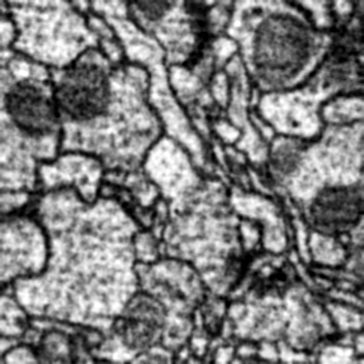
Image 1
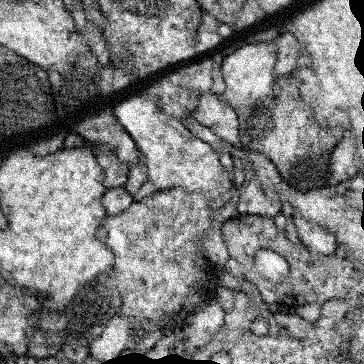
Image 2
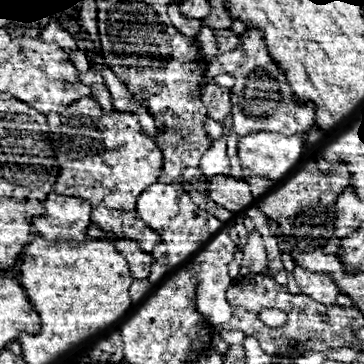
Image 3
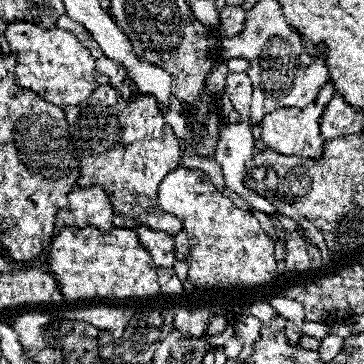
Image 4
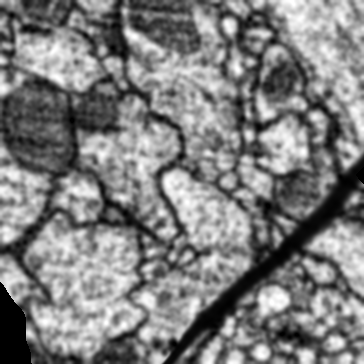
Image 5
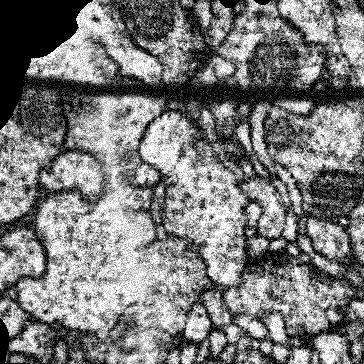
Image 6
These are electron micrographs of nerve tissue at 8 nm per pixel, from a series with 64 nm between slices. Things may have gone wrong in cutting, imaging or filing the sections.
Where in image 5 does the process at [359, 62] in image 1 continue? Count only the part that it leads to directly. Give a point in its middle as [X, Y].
[285, 146]

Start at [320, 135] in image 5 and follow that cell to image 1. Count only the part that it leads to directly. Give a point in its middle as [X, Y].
[343, 109]

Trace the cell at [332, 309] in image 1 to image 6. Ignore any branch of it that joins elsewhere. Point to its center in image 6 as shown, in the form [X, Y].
[358, 309]

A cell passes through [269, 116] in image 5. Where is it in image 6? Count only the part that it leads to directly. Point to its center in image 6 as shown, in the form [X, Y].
[276, 72]

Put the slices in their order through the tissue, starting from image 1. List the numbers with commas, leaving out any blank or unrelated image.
1, 6, 4, 3, 2, 5

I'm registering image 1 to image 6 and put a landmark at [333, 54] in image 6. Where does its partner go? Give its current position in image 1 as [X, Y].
[336, 46]

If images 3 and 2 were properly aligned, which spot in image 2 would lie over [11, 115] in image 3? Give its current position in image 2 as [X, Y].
[11, 67]

